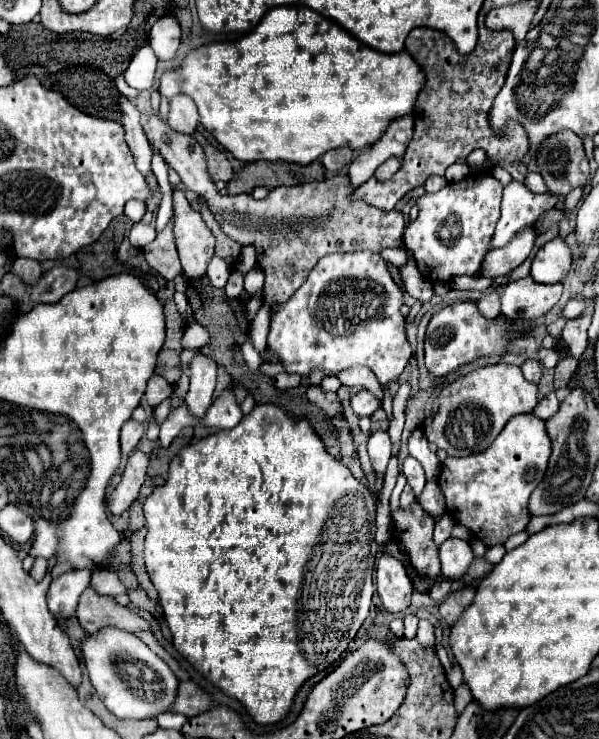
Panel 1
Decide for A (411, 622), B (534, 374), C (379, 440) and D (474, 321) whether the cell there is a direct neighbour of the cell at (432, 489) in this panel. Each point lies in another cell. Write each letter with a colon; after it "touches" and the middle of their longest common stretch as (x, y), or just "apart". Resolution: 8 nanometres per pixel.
A: apart
B: apart
C: apart
D: apart

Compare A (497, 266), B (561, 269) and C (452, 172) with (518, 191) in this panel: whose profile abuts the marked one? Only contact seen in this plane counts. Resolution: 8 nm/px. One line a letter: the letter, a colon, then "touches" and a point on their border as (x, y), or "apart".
A: touches (512, 239)
B: apart
C: apart

